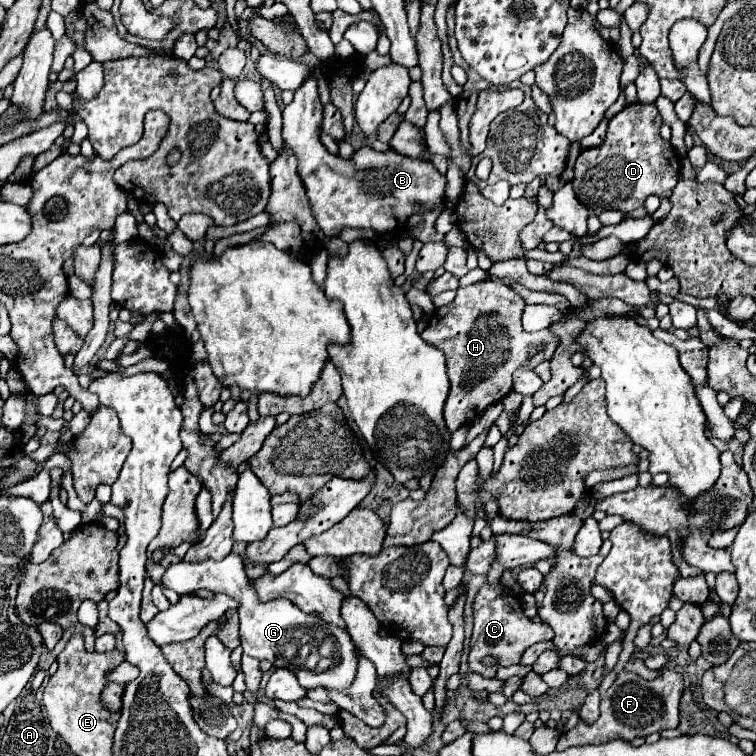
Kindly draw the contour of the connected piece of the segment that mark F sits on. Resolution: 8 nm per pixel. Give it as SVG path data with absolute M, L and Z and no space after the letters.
M670 668L658 670L658 678L644 680L634 672L620 670L616 674L614 684L608 688L608 692L602 696L600 702L600 718L594 724L586 724L580 720L572 730L560 734L556 750L566 750L570 746L584 746L584 744L602 744L614 738L620 740L632 740L636 736L648 736L652 732L660 732L666 728L676 728L680 722L678 706L682 698L682 674L674 672Z

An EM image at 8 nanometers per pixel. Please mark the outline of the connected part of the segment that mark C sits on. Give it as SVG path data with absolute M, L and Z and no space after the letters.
M500 578L494 582L484 582L484 586L478 590L474 600L474 632L472 632L470 656L468 656L468 664L474 672L482 674L484 678L494 678L496 666L490 666L490 668L484 666L480 662L484 656L488 654L496 656L500 666L520 664L520 658L528 646L542 640L552 640L552 638L554 638L554 630L544 622L532 622L530 618L526 618L520 600L502 590Z

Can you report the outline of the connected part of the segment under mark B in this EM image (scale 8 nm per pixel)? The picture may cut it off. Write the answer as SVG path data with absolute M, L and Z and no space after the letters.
M310 76L306 84L296 90L294 100L284 108L282 118L282 138L298 160L298 176L310 200L312 214L326 236L334 238L342 226L370 228L378 234L396 234L414 210L428 210L444 202L446 178L432 162L406 158L394 150L376 152L368 146L354 152L352 160L332 156L320 142L323 105L318 100L316 76Z

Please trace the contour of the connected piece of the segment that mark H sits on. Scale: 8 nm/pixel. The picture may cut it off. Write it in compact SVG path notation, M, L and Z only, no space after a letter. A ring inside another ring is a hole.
M476 282L468 288L458 288L454 302L442 306L430 318L422 338L440 348L446 356L448 376L450 376L450 394L444 404L444 422L450 432L458 430L466 422L474 420L488 406L500 402L512 390L512 374L520 366L538 366L552 358L554 350L560 344L560 338L550 330L540 330L526 334L522 328L522 308L526 302L502 282ZM544 340L548 350L528 358L528 344Z

